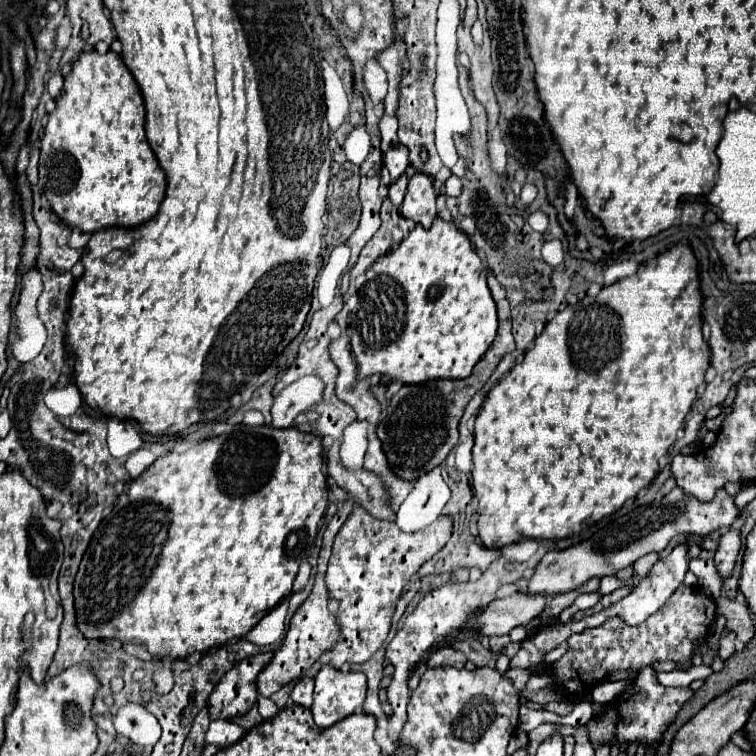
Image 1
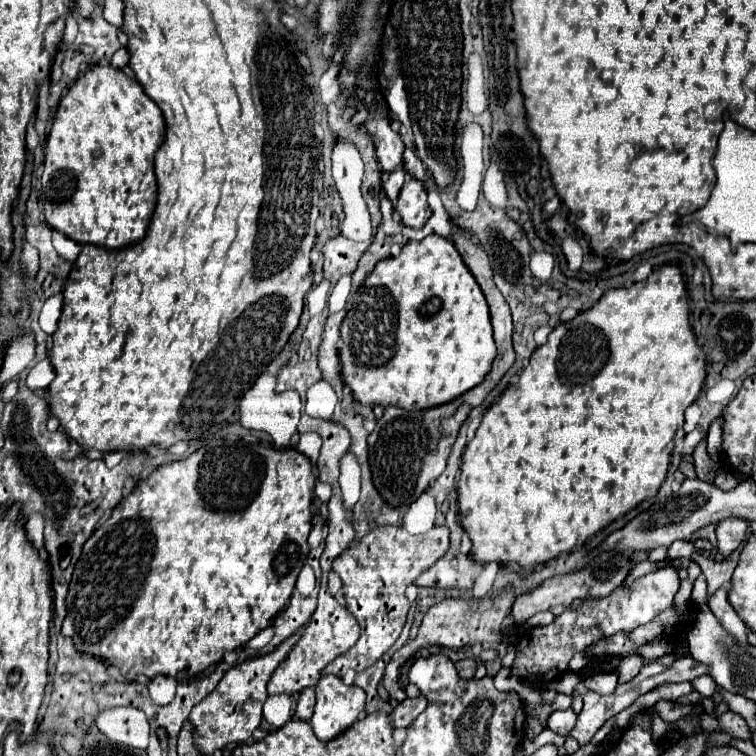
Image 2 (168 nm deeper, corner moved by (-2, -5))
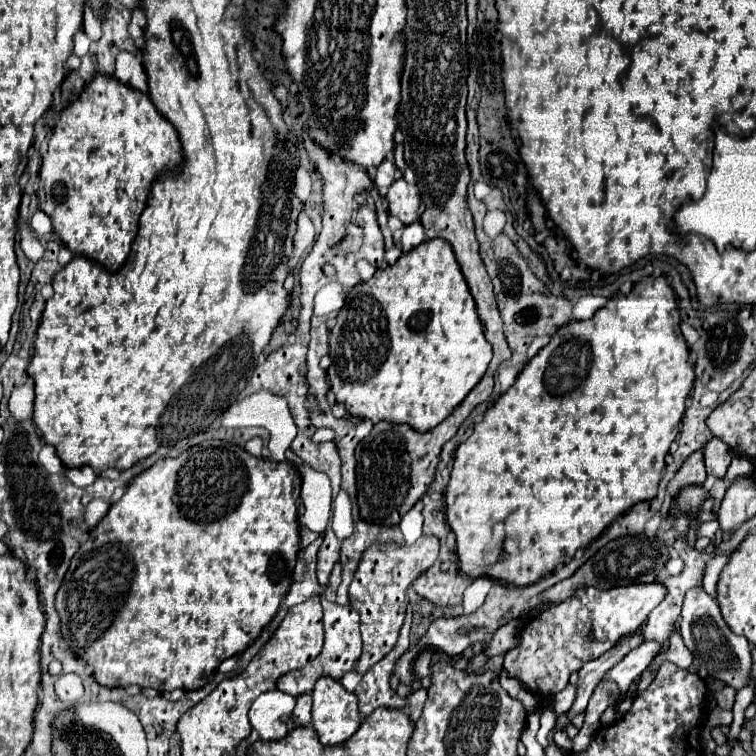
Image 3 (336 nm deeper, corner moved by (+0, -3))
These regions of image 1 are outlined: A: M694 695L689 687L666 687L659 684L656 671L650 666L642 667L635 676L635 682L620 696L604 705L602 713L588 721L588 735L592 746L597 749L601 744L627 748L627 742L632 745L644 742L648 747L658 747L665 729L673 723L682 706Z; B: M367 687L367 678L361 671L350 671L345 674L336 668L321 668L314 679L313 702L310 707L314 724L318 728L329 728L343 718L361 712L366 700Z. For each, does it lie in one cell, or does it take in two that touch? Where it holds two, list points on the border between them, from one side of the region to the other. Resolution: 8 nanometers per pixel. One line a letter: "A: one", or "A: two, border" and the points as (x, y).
A: one
B: one

